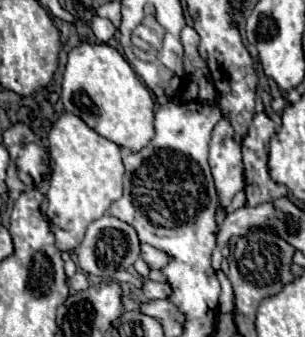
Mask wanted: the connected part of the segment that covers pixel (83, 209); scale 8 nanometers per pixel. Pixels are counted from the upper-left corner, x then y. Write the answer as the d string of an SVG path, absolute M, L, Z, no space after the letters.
M61 114L59 120L53 124L49 132L49 155L52 164L52 172L49 180L49 190L47 190L47 204L45 204L45 216L49 218L53 226L53 234L57 240L59 250L75 250L83 236L85 228L99 216L107 214L109 206L121 198L123 194L123 162L121 162L121 146L115 142L99 136L95 130L91 130L79 116L75 114Z

